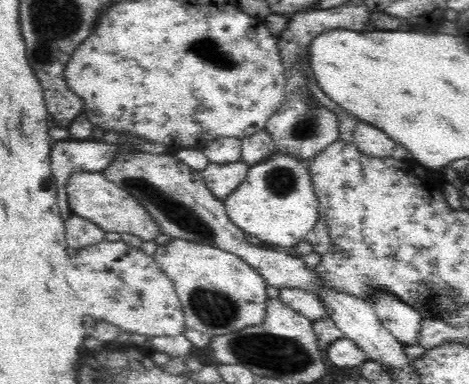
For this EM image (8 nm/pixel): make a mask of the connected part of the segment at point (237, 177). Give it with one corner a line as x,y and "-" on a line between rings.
237,161
237,163
227,163
227,165
215,165
209,163
202,171
207,187
213,195
223,200
233,193
234,189
246,178
250,169
247,163

